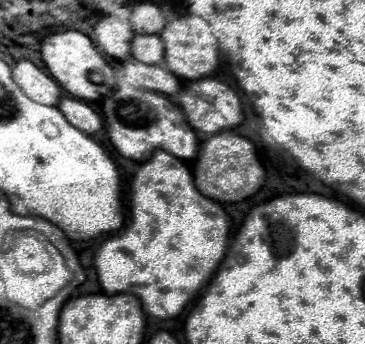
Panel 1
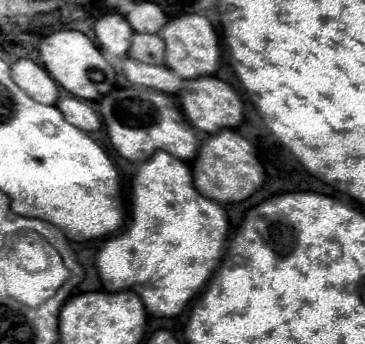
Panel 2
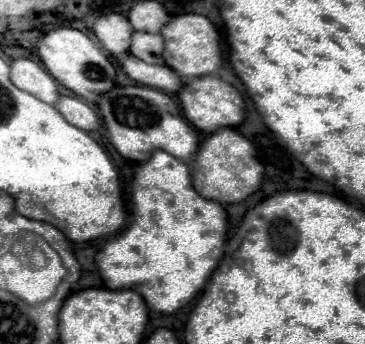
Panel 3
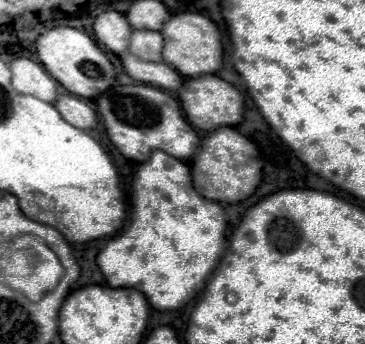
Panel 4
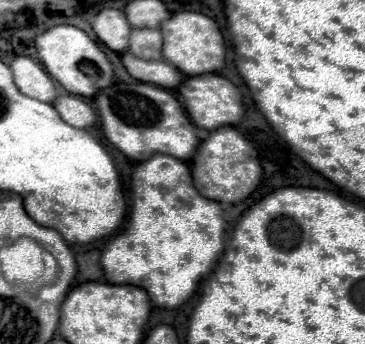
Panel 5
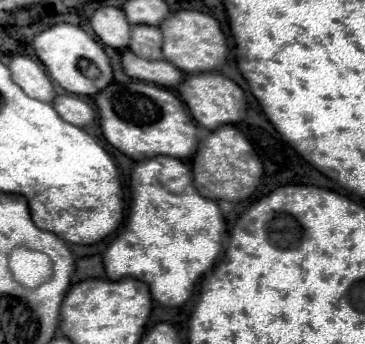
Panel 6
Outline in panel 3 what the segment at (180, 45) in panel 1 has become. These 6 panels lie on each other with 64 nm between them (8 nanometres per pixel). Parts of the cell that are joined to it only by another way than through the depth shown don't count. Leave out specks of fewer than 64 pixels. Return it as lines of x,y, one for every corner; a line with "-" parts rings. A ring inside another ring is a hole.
180,14
172,18
160,34
166,40
166,50
164,50
164,62
178,72
178,76
204,76
212,74
220,68
220,44
218,44
218,32
214,24
202,16
202,14

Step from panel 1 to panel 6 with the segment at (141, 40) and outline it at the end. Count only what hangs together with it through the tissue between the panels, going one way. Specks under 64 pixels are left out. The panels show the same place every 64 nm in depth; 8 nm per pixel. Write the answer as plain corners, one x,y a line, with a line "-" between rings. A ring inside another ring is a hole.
132,28
132,40
128,46
136,56
144,56
146,60
160,60
162,58
162,36
158,28

